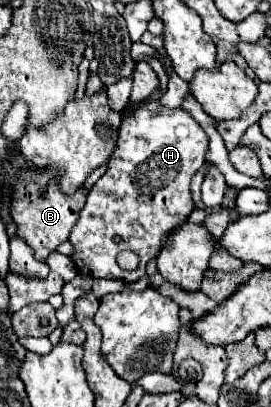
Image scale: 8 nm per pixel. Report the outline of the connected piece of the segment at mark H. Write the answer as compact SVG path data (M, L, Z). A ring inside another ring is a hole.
M161 85L155 87L149 99L131 103L131 113L123 117L121 137L117 141L117 155L113 155L113 163L109 163L105 175L89 191L87 203L81 209L81 217L71 231L69 241L75 247L71 259L77 265L81 275L113 277L113 279L125 279L125 281L141 279L145 275L147 261L159 255L161 245L167 239L169 231L185 223L189 213L193 211L191 179L205 163L205 151L207 151L209 137L189 111L181 107L175 107L175 109L163 107L159 93L161 93ZM113 235L121 235L123 241L115 243ZM125 249L135 251L139 255L139 267L135 271L123 271L117 263L117 255Z

